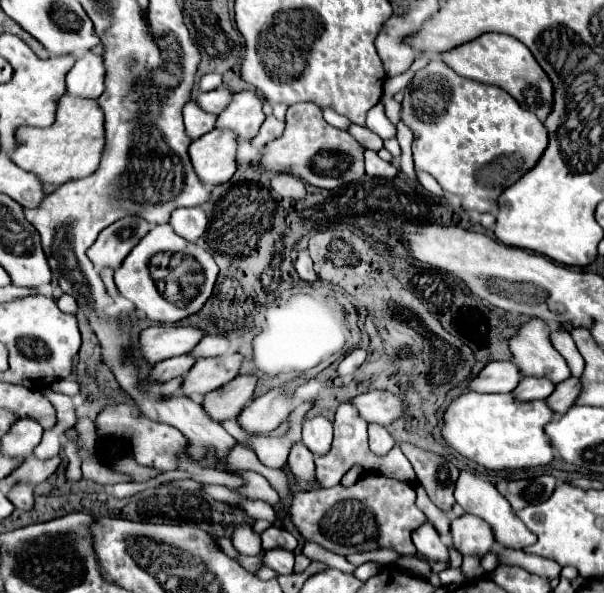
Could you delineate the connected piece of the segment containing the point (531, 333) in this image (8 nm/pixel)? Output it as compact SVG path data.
M531 319L511 337L511 353L523 375L547 375L559 383L571 377L571 371L561 353L551 345L549 335L551 329L545 321Z

